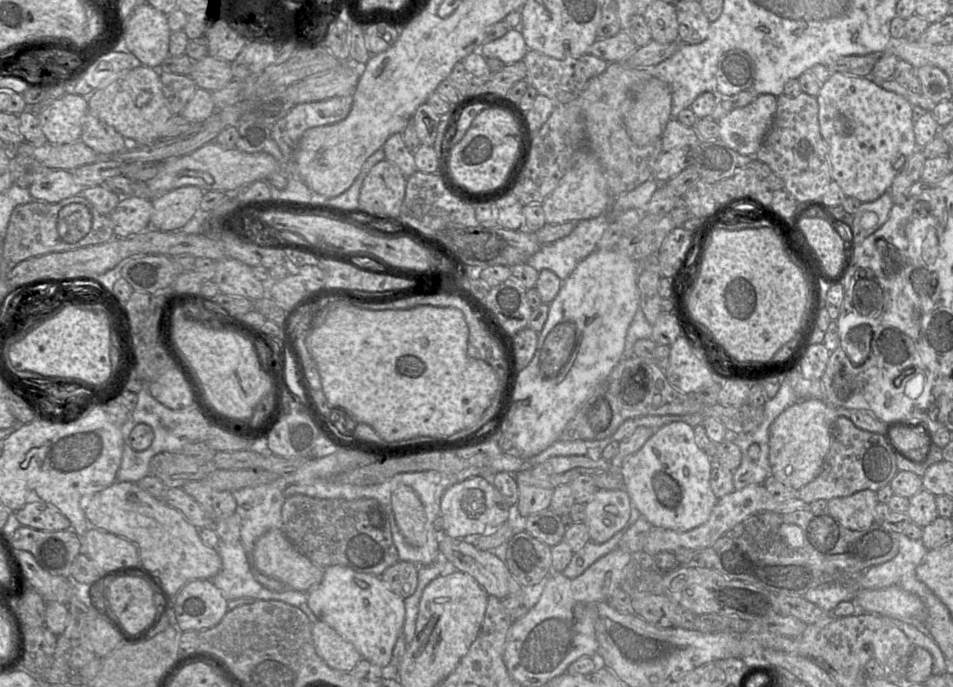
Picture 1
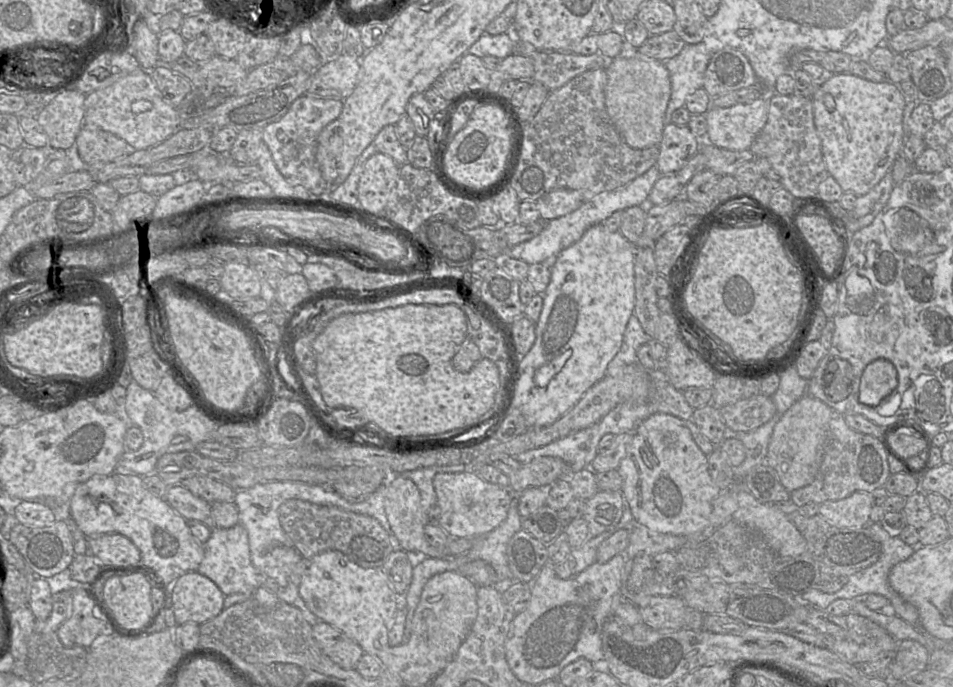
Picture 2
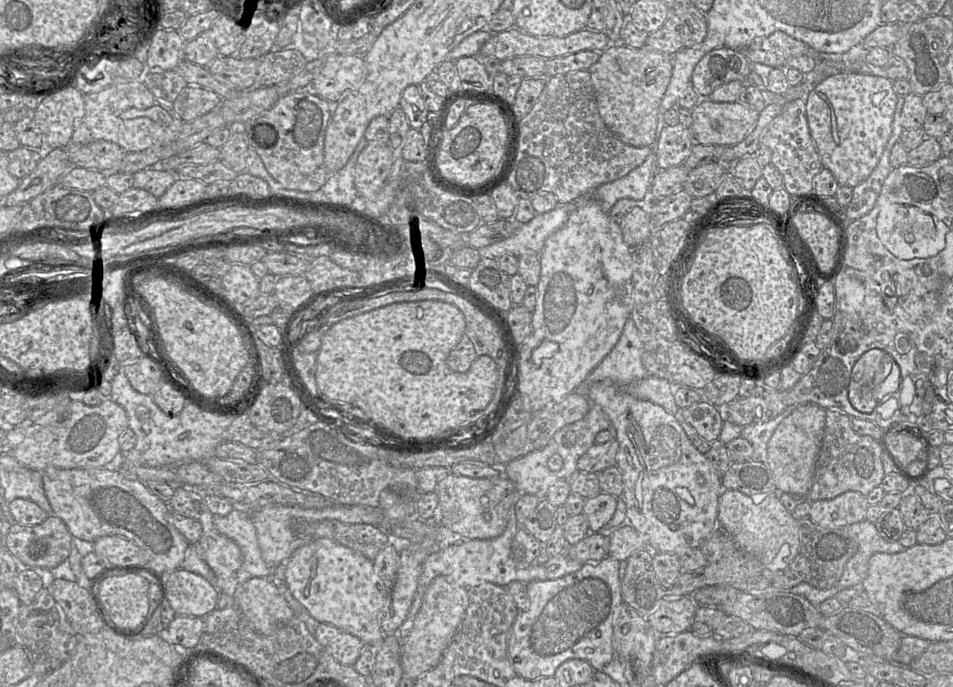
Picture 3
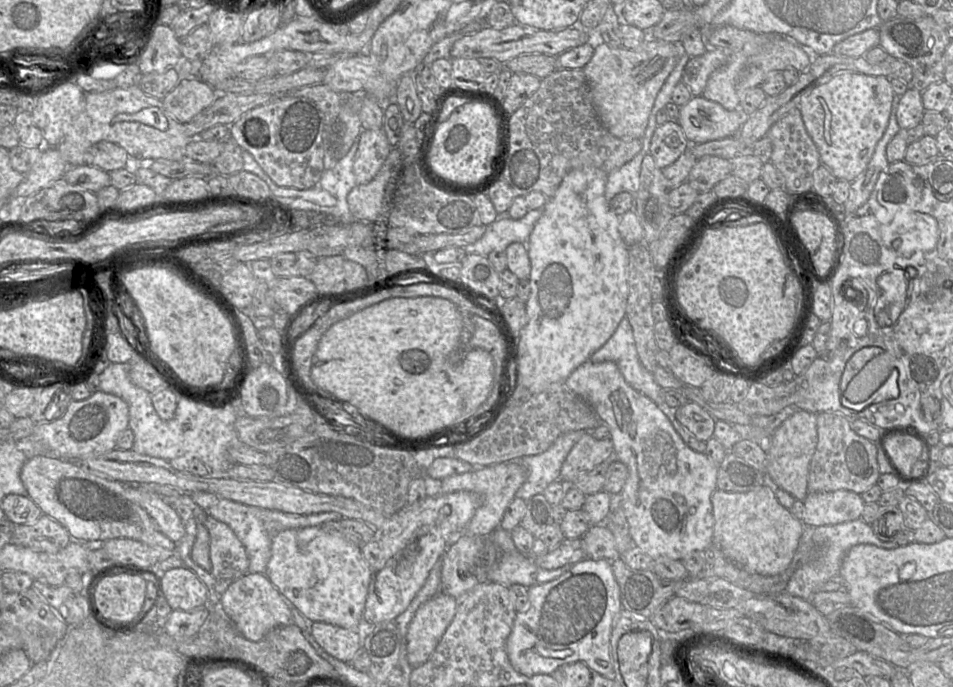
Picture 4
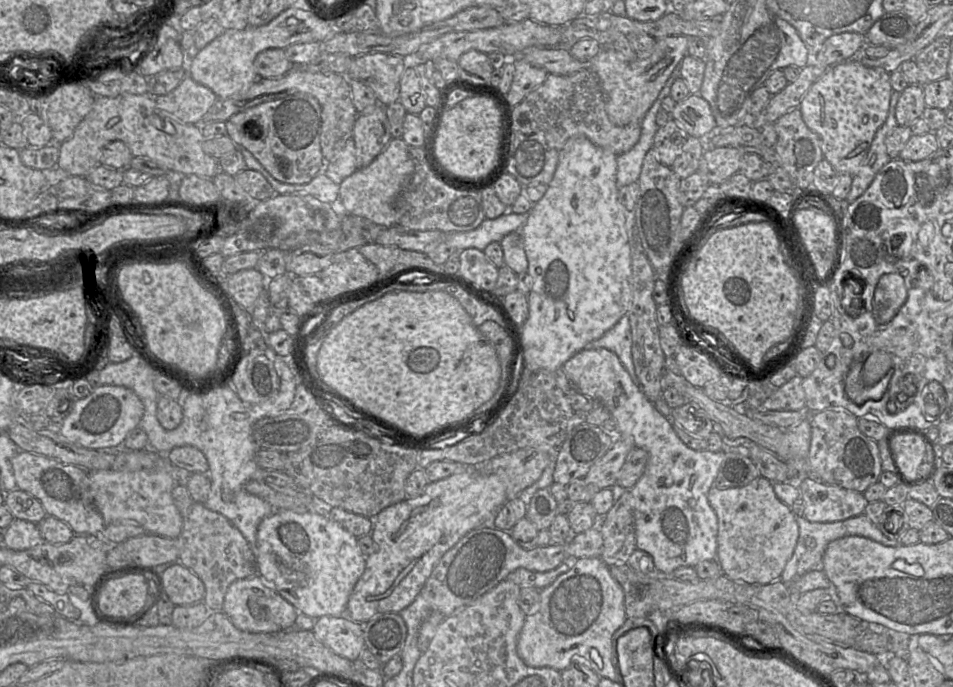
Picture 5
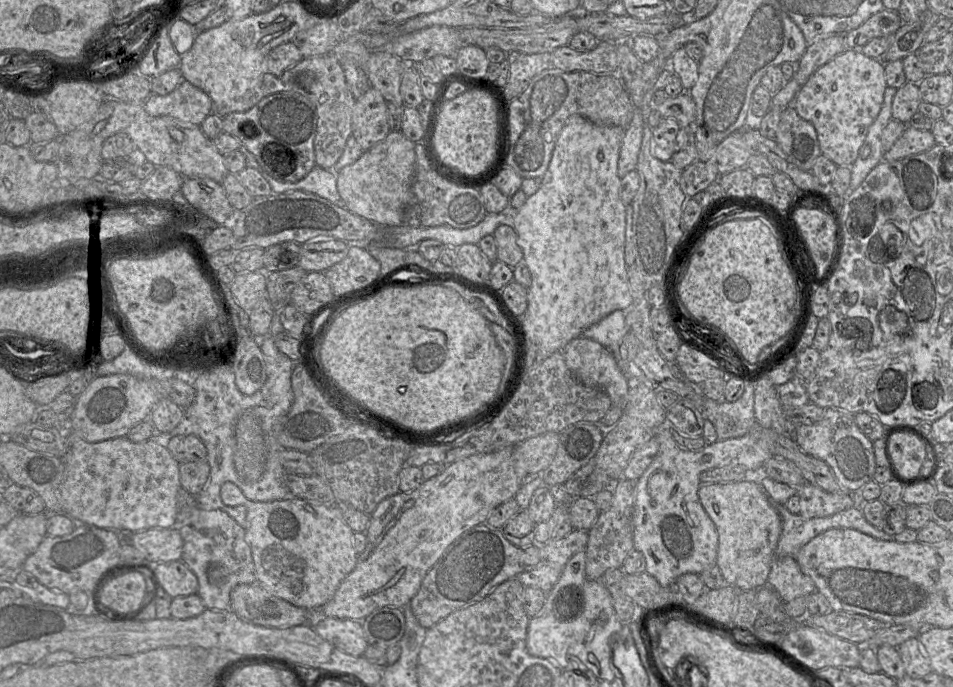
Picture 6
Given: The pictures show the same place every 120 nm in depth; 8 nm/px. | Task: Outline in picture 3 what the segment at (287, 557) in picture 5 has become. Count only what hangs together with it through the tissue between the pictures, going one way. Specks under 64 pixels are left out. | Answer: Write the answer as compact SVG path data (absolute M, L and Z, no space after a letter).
M314 539L299 547L287 560L285 582L292 595L319 623L330 624L355 635L374 649L382 643L385 633L380 626L381 611L390 595L392 581L384 581L372 560L330 539Z

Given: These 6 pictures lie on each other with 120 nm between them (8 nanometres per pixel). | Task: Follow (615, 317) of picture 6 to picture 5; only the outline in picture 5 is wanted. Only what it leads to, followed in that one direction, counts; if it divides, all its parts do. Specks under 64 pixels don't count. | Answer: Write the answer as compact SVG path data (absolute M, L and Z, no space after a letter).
M624 315L619 322L601 338L587 344L585 349L605 348L614 352L634 380L638 382L632 358L632 334L629 317Z

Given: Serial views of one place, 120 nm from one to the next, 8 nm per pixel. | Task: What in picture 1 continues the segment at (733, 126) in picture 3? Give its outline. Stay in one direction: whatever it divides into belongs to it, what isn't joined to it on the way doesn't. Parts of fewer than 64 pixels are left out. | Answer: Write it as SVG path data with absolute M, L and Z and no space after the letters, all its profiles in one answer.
M757 95L747 106L733 109L718 121L718 139L733 151L754 157L772 125L776 108L777 97Z

